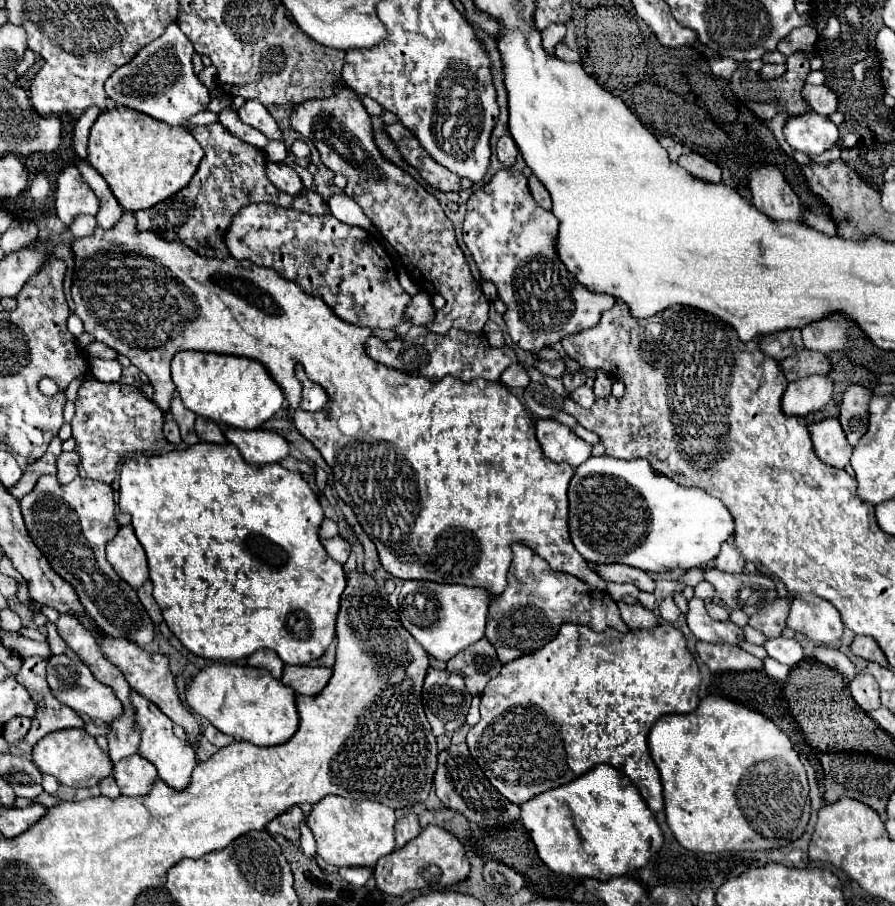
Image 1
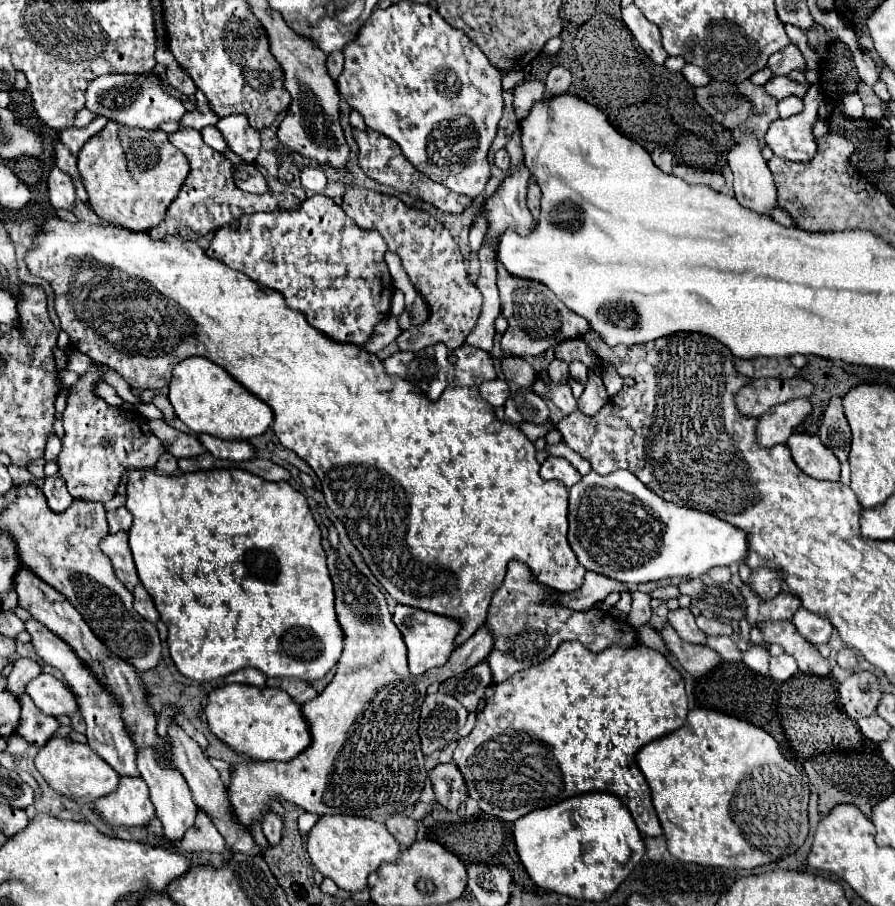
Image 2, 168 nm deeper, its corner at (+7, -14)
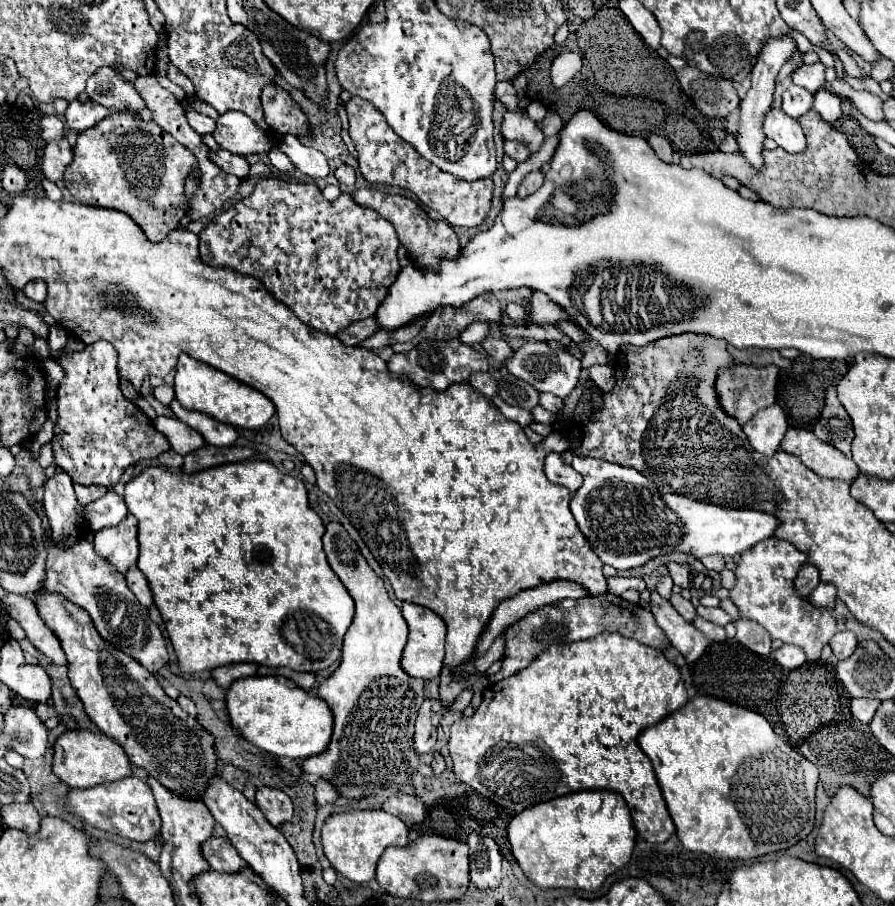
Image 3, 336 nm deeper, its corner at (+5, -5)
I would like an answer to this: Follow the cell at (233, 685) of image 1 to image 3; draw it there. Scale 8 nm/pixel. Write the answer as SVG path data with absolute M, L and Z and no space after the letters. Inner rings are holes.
M252 676L236 680L226 694L226 706L232 724L256 748L302 764L306 758L322 754L332 736L332 710L312 692L302 690L288 678Z

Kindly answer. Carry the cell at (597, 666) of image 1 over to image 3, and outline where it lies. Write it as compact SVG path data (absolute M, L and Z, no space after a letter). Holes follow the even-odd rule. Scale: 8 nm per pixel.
M598 634L590 640L550 646L528 668L490 684L478 710L470 718L452 724L448 746L454 774L512 814L570 792L608 788L624 796L634 828L642 840L650 844L666 842L676 826L666 810L666 800L656 782L650 758L642 754L636 738L644 728L660 722L686 702L688 696L684 682L680 682L678 668L668 662L662 652L636 640L628 640L620 634ZM498 756L508 756L508 764L502 764Z

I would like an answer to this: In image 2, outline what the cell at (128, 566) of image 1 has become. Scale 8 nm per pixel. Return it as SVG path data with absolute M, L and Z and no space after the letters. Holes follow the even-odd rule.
M120 531L120 533L108 535L100 543L100 547L110 557L116 577L124 583L126 589L134 591L134 587L140 583L140 579L138 579L138 573L136 573L136 567L134 567L134 561L132 561L132 551L130 551L130 545L128 545L128 533Z

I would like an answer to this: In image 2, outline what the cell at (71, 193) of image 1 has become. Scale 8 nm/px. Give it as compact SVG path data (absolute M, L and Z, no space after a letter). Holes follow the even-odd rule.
M52 169L48 177L48 189L50 189L50 203L54 209L68 209L68 211L74 209L76 191L70 175L62 173L60 169Z

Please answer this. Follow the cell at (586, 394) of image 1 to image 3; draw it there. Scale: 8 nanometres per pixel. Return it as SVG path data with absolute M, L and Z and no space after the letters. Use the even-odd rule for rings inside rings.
M526 342L518 350L514 350L512 358L504 362L508 372L516 378L522 378L538 392L550 392L558 398L566 398L580 378L580 360L568 354L566 350L552 350L548 342Z

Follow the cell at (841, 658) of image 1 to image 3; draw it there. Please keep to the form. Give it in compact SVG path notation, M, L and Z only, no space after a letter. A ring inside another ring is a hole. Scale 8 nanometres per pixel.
M778 538L758 542L756 546L744 550L740 562L736 564L736 586L730 590L730 600L740 610L742 618L756 620L770 632L772 638L796 644L806 652L808 660L818 660L822 646L826 646L836 632L836 616L834 612L816 610L808 598L800 598L796 594L794 578L806 560L808 558L804 558L804 554L800 554L800 550L796 550L790 542Z

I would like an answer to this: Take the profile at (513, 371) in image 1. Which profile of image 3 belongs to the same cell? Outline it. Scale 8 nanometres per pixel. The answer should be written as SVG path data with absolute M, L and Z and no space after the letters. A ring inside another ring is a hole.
M478 372L478 374L472 374L470 378L468 378L468 384L474 388L474 390L478 390L480 394L484 394L484 396L488 396L488 398L492 398L492 396L496 396L498 392L496 392L496 380L486 372Z

